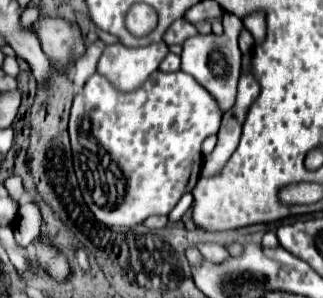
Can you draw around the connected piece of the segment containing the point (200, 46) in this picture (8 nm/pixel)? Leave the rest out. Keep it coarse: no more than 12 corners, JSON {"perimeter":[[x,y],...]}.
{"perimeter":[[236,29],[184,41],[180,69],[226,113],[242,69]]}

